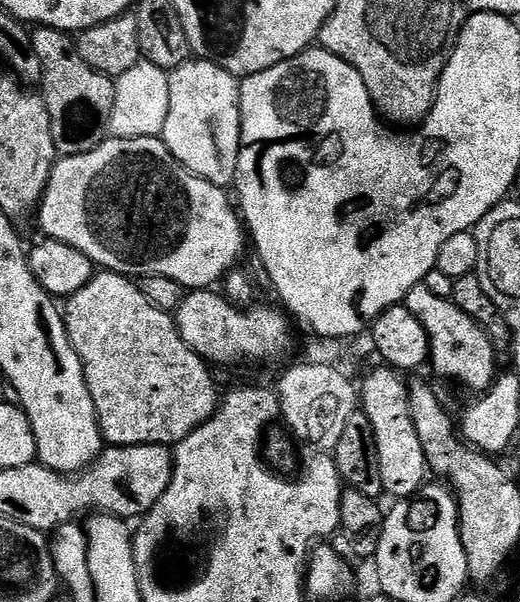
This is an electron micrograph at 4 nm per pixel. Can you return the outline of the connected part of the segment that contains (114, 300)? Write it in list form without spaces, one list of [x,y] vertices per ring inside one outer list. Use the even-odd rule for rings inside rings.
[[[97,271],[78,294],[67,297],[62,311],[68,337],[82,362],[90,398],[94,398],[105,445],[175,446],[216,413],[213,369],[186,346],[173,313],[151,304],[135,279]]]

